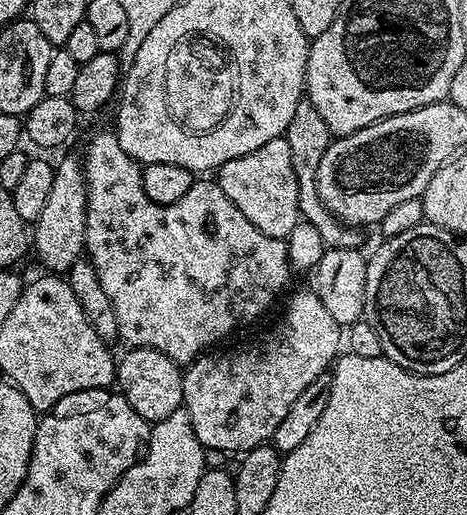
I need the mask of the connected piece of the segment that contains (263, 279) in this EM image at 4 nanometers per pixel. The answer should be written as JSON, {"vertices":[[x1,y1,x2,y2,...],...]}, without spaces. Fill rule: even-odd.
{"vertices":[[116,130,97,131,89,139,89,144,85,147,83,154,83,166,85,168,85,184,87,185,87,237,85,238,85,255,89,263,99,273,99,285,103,285,103,290,107,292,107,297,111,300,111,305,115,305,115,317,117,318,117,333,120,342,130,348,146,347,155,349,171,361,178,365,188,365,194,363,200,355,206,354,216,343,221,343,237,326,245,327,248,323,253,323,264,311,269,311,273,307,273,302,277,299,277,294,289,283,291,276,291,264,289,261,289,244,284,239,267,237,267,233,259,233,231,201,227,201,227,193,219,189,216,181,209,183,194,182,191,189,187,189,187,194,180,201,175,201,175,205,155,205,147,193,143,193,143,177,141,176,142,164,138,163,123,149,119,143]]}

